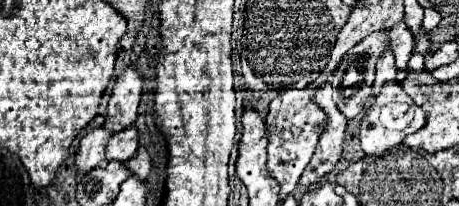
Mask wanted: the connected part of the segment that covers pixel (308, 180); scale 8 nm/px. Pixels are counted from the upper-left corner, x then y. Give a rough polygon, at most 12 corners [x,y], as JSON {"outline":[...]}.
{"outline":[[331,80],[315,100],[327,110],[329,124],[303,186],[317,184],[339,162],[347,120],[331,98]]}

